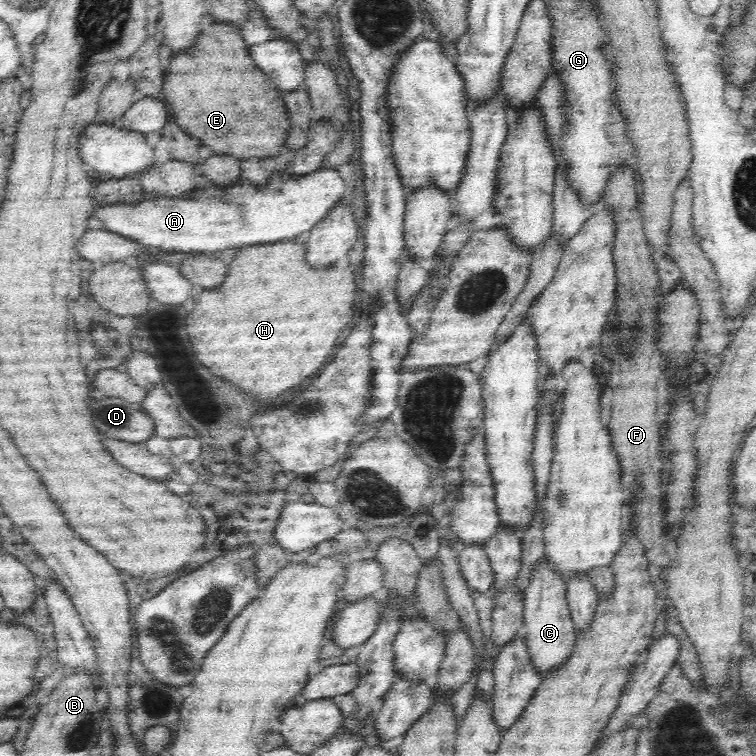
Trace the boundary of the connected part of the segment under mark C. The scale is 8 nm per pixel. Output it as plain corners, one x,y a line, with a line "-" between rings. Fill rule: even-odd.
545,556
540,558
536,570
530,577
530,586
526,588
522,600
523,633
534,668
544,681
554,668
566,664
566,660
574,654
577,632
569,614
566,582
553,570

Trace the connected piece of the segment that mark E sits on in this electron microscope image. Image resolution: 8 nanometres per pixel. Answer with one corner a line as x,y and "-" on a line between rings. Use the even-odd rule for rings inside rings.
208,21
200,36
196,38
196,44
186,54
172,56
170,69
163,74
163,95
170,104
175,123
186,134
202,140
202,144
214,152
214,156
197,165
199,172
210,182
222,186
232,186
240,180
241,168
238,160
271,159
278,156
285,148
290,128
290,117
282,100
283,94
280,94
276,90
276,85
254,66
248,52
248,46
244,44
240,30
223,22

